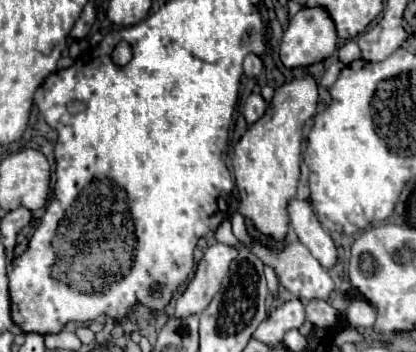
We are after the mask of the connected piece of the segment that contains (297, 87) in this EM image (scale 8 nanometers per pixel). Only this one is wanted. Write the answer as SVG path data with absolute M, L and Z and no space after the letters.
M313 75L283 83L275 89L265 115L251 125L235 145L233 173L239 193L239 211L249 217L261 233L275 239L283 239L287 233L287 203L295 197L299 181L301 131L305 121L315 115L317 99L317 81Z

